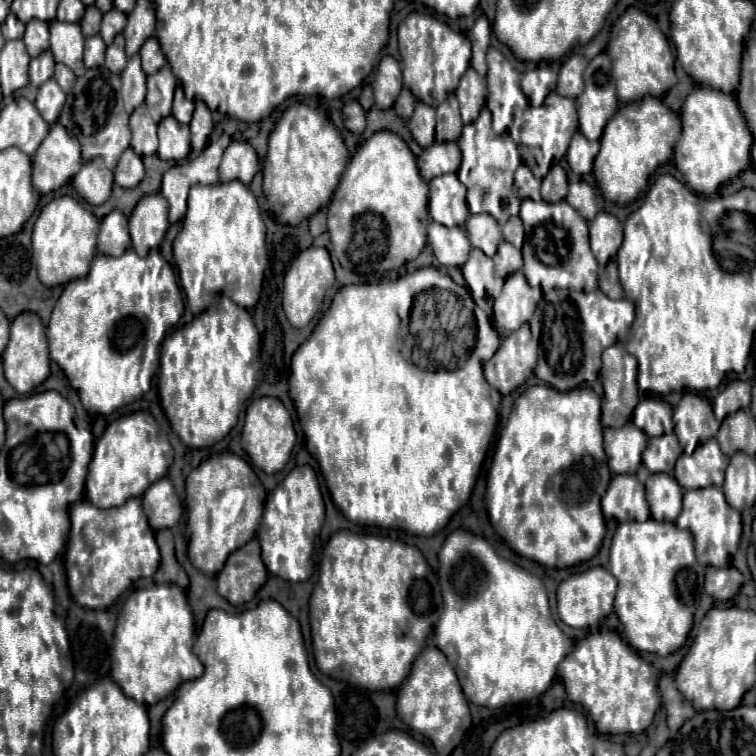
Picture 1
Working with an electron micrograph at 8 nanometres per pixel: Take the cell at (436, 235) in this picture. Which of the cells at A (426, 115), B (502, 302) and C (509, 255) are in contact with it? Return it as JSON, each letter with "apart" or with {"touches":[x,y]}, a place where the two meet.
{"A":"apart","B":"apart","C":"apart"}

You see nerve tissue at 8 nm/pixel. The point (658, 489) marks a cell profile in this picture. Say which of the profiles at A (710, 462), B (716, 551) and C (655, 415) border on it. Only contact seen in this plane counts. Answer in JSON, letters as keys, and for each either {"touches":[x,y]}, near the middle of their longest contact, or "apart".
{"A":{"touches":[678,482]},"B":{"touches":[681,507]},"C":"apart"}

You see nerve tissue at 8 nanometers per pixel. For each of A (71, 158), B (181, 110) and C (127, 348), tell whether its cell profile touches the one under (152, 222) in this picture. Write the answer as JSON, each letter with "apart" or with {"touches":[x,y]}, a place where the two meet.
{"A":"apart","B":"apart","C":{"touches":[142,256]}}

